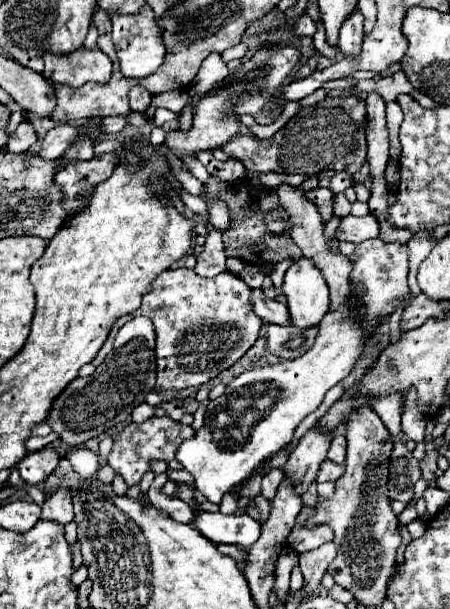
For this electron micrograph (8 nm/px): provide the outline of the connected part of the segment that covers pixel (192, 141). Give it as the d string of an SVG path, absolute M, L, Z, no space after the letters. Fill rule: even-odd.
M263 45L263 47L259 47L249 59L245 59L245 61L241 63L241 67L239 67L235 73L231 73L231 75L225 79L225 85L223 85L223 87L213 89L211 93L207 93L207 97L203 97L203 99L199 99L199 101L195 103L191 129L189 129L189 131L181 131L181 129L167 131L163 145L165 145L169 151L173 151L173 153L177 155L177 159L183 163L183 167L185 167L183 153L185 153L185 155L191 155L191 157L197 157L199 151L215 151L215 149L223 147L233 135L239 135L239 125L241 125L241 123L239 123L239 117L241 117L241 115L257 115L257 113L261 113L261 111L267 107L267 103L271 101L271 97L281 89L281 85L283 85L283 81L289 77L289 73L299 65L299 61L301 61L301 51L295 49L293 45L285 45L285 47L281 47L281 45Z

